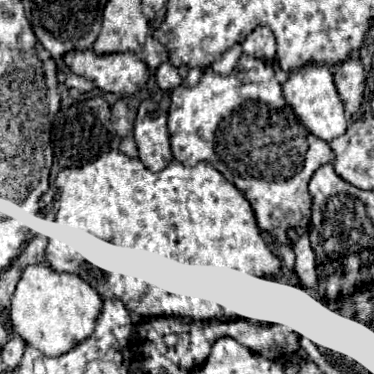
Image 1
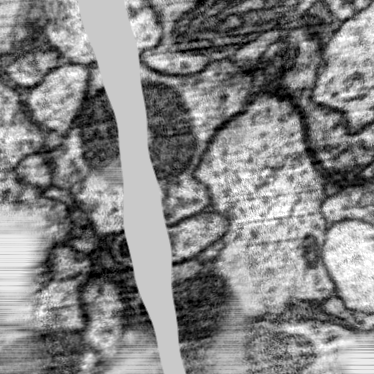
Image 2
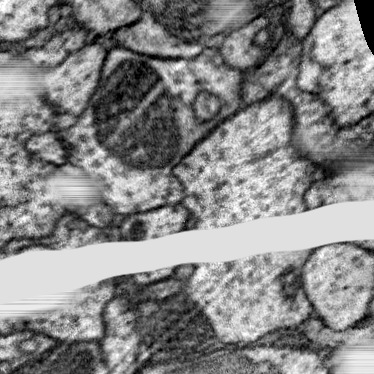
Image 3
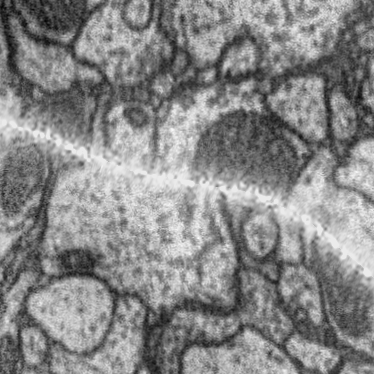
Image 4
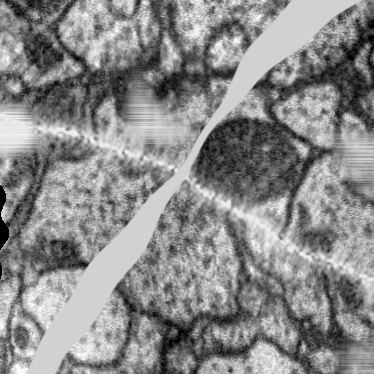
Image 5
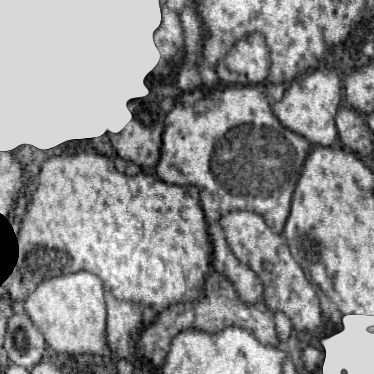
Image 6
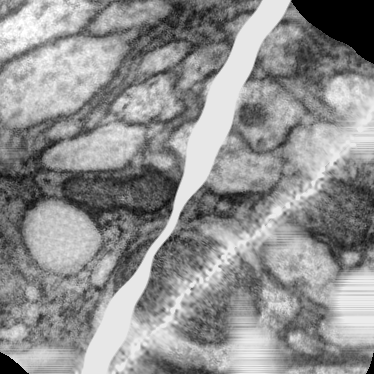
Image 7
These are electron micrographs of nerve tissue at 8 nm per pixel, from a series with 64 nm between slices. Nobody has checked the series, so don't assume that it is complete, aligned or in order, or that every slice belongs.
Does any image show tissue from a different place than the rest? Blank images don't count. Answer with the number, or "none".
7

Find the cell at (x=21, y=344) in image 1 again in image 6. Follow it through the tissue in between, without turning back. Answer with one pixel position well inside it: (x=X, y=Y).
(x=25, y=345)

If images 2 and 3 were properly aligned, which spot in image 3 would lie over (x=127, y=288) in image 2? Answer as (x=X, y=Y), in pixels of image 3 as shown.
(x=142, y=298)

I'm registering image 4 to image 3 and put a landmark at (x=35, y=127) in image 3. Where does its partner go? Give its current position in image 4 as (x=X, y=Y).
(x=266, y=55)

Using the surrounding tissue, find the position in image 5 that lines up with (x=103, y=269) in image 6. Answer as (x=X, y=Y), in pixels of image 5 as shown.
(x=126, y=284)

